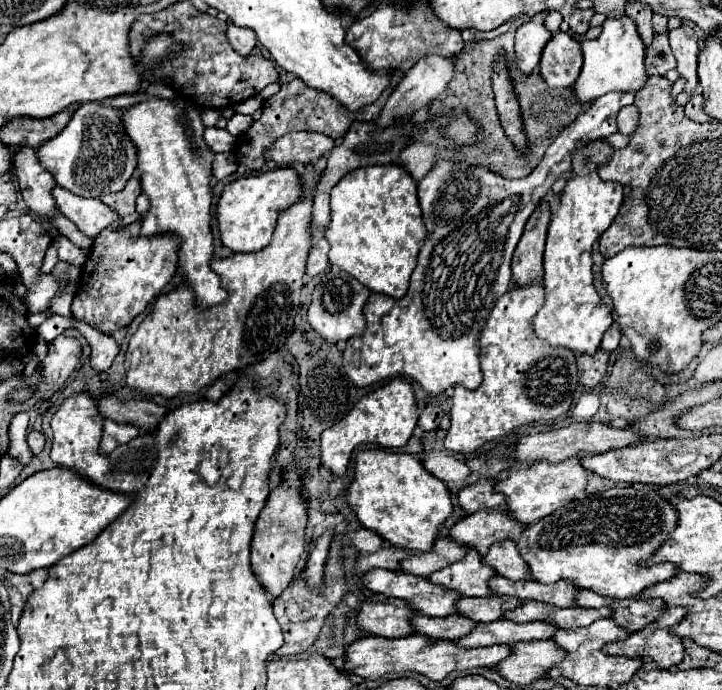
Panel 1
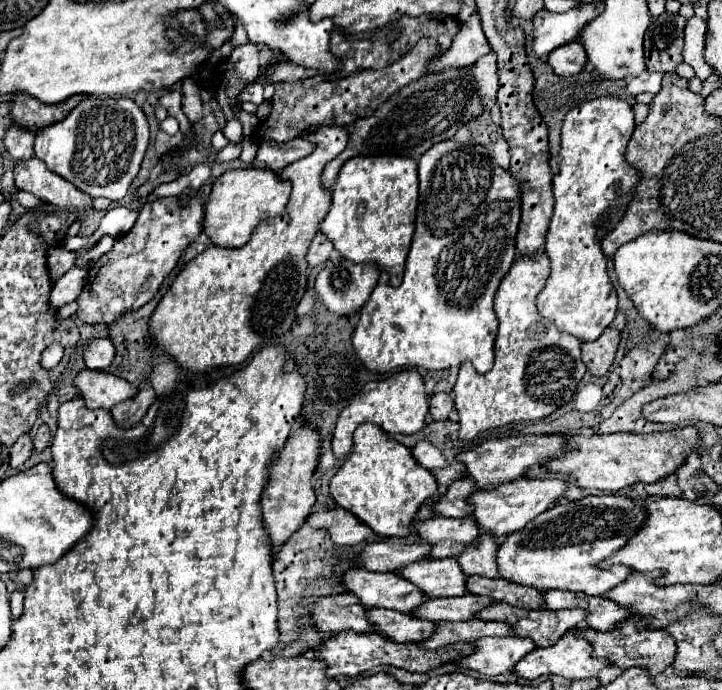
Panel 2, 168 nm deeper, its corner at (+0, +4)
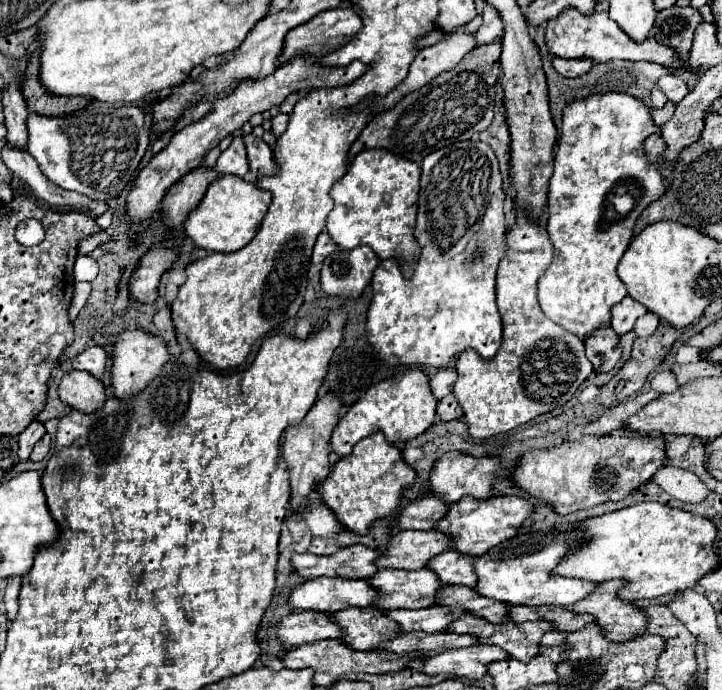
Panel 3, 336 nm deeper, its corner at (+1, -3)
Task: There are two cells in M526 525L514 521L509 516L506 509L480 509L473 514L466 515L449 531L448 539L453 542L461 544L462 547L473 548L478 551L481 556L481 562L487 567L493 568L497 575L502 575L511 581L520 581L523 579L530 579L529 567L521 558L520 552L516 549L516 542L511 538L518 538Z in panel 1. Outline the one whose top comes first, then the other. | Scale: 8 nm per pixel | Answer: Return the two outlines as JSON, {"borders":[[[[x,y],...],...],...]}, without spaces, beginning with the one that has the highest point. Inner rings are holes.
{"borders":[[[[480,509],[466,515],[449,531],[448,539],[461,544],[462,547],[473,548],[480,556],[487,554],[490,546],[513,537],[518,538],[526,525],[514,521],[506,509]]],[[[512,539],[493,543],[487,554],[481,556],[481,562],[493,568],[497,575],[511,581],[530,579],[528,564],[521,558],[520,552],[516,549],[516,542]]]]}

